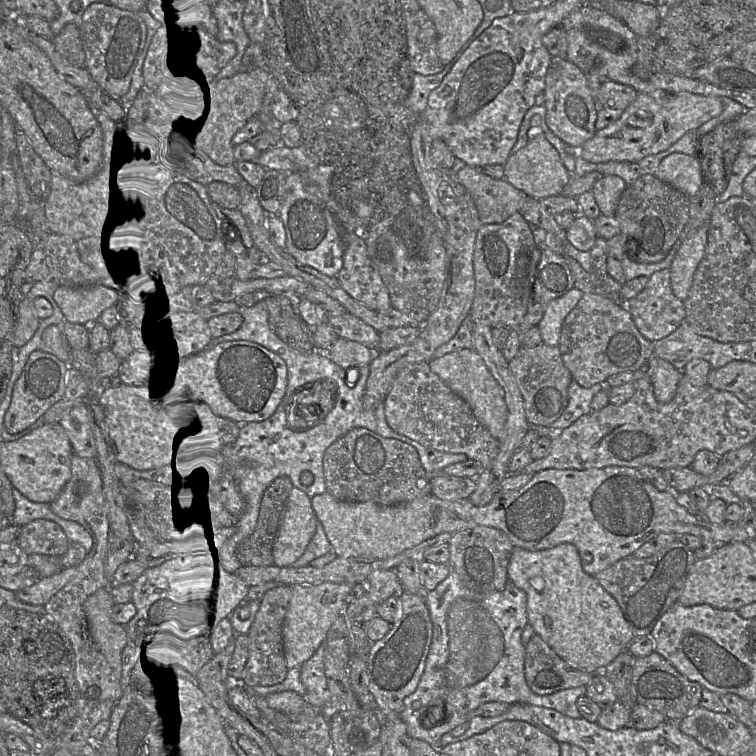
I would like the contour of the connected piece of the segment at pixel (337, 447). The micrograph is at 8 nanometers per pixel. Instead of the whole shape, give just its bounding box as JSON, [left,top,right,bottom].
[323,427,431,506]

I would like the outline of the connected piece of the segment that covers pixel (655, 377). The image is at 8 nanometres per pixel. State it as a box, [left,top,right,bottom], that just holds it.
[645,355,682,403]

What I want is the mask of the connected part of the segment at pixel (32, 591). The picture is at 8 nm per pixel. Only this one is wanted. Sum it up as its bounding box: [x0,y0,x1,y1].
[15,566,77,605]

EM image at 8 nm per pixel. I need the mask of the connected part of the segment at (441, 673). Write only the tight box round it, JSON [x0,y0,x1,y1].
[400,566,586,751]

